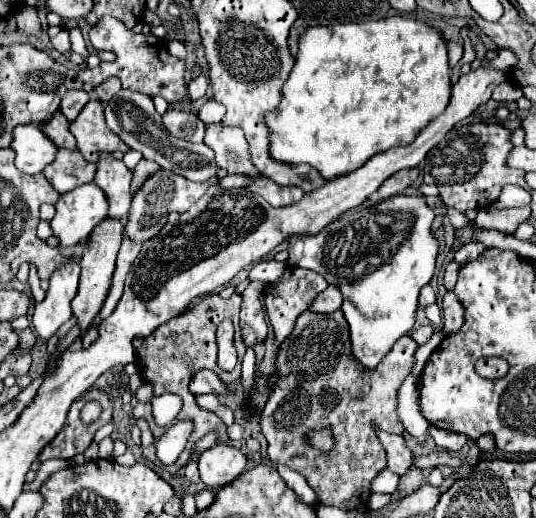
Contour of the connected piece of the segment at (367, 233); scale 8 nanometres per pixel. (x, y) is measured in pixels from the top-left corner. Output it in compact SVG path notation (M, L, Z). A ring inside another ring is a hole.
M393 196L371 208L355 208L345 212L339 220L331 222L315 234L289 238L289 266L301 266L315 270L327 278L329 284L341 288L345 304L341 306L351 334L351 354L365 372L373 372L393 344L411 332L417 312L419 290L431 280L435 272L435 258L439 242L431 234L433 212L421 196Z

